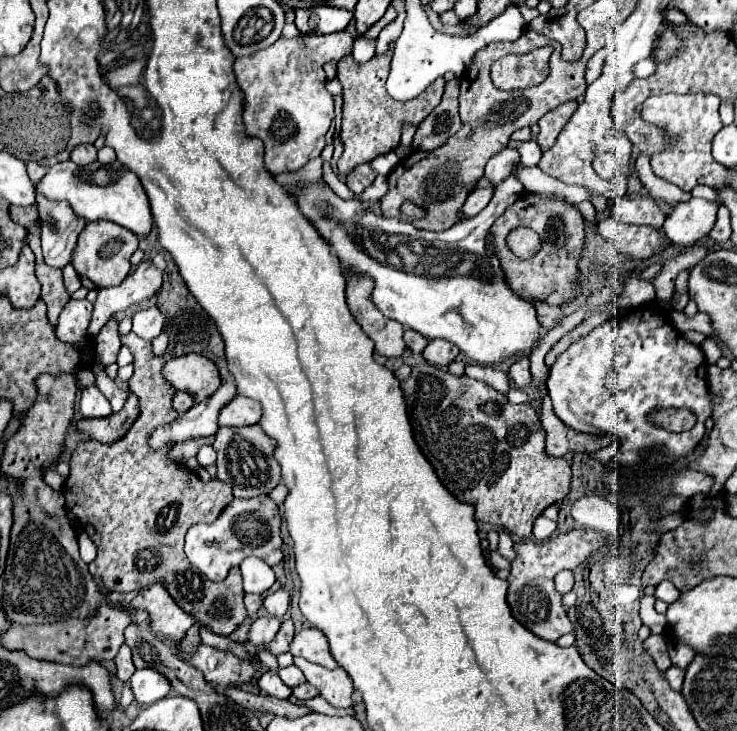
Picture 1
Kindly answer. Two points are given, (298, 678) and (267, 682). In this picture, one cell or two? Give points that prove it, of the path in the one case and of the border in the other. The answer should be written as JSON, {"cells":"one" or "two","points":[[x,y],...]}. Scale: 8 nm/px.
{"cells":"two","points":[[278,671],[278,674],[280,675],[280,678],[282,678],[282,680],[284,681],[284,684],[293,689]]}

